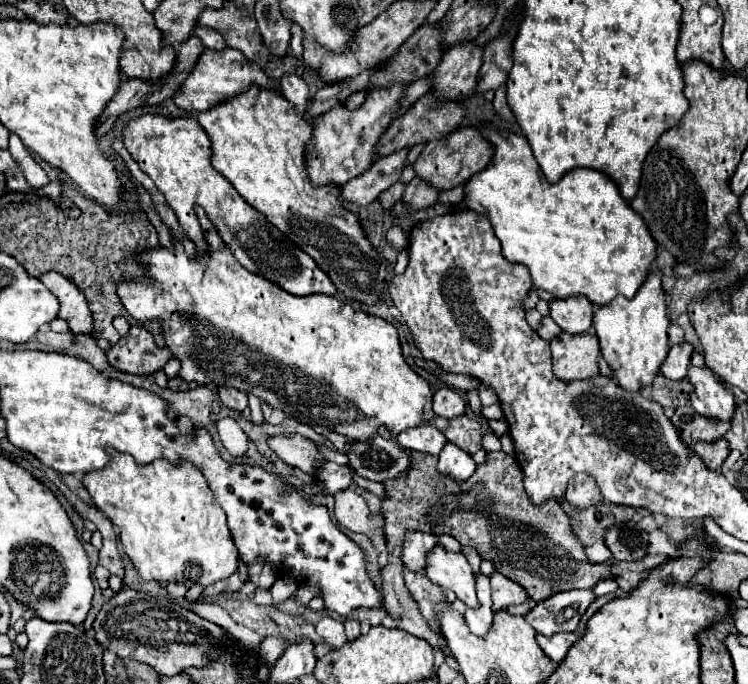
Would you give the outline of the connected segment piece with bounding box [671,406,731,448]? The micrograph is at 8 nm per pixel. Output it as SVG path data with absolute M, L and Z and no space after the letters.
M691 406L677 408L671 422L687 448L693 448L697 442L717 442L731 428L729 422L717 422L699 416Z

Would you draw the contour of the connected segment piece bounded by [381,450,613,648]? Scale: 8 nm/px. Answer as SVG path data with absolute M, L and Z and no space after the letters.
M503 450L489 452L487 464L477 466L467 482L457 484L449 476L437 472L437 456L425 452L409 454L413 462L409 474L385 482L389 496L383 500L381 508L389 554L389 562L383 568L383 594L385 606L389 614L399 620L401 630L427 640L433 648L445 648L445 640L427 626L403 584L401 548L409 532L449 534L457 538L463 546L475 548L483 560L491 560L497 572L521 584L535 602L557 592L591 588L603 578L613 578L605 564L587 562L585 550L569 526L569 516L557 500L549 500L549 504L541 506L529 504L529 496L525 496L521 484L521 466L515 456Z

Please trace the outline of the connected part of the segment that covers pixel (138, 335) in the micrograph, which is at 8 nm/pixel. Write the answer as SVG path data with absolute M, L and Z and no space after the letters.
M133 326L131 332L113 344L107 352L109 364L129 374L157 372L171 358L171 350L167 346L155 346L153 336L143 326Z

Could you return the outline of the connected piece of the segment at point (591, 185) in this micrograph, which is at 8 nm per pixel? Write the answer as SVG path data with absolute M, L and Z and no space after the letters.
M485 126L483 134L495 146L495 154L489 166L465 184L465 200L467 208L491 220L493 230L501 240L503 256L525 264L531 272L533 286L551 292L555 298L581 294L597 306L609 304L617 294L633 298L657 260L657 242L645 228L641 216L629 208L629 202L621 196L617 184L603 172L589 168L575 168L557 184L549 184L523 136L501 130L499 126Z

